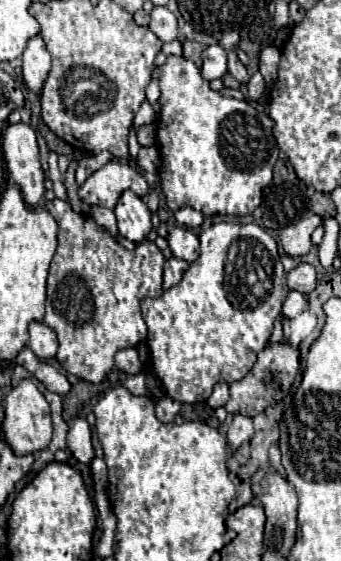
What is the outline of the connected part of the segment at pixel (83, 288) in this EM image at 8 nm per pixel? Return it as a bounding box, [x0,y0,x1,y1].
[44,152,164,384]

